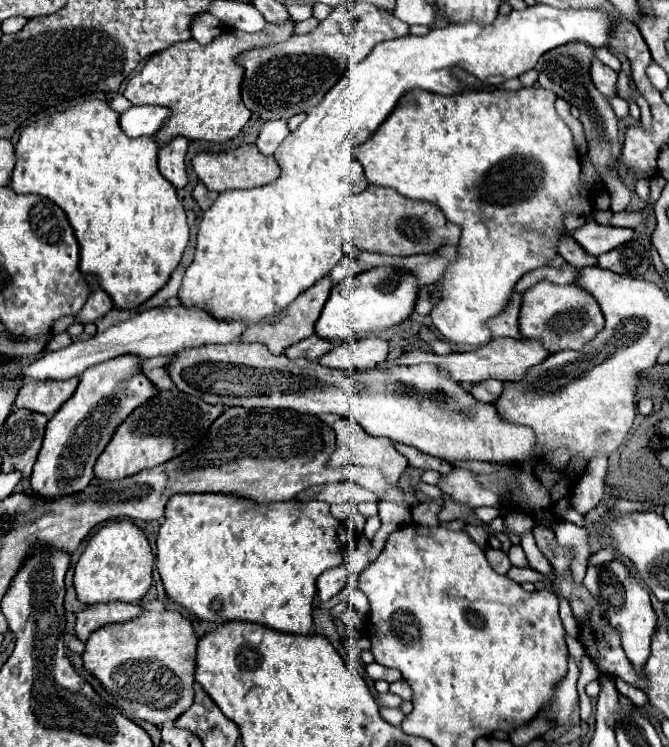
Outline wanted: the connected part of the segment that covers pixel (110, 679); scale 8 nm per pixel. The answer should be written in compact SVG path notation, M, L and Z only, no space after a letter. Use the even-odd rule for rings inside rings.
M142 612L138 618L124 622L124 624L112 624L98 628L92 632L92 636L86 642L86 650L82 654L84 668L94 674L102 686L112 694L116 700L116 706L120 712L130 714L130 718L146 720L154 726L164 726L164 724L174 724L174 720L186 712L192 706L194 698L194 668L196 668L196 642L198 638L194 636L190 620L186 620L178 612ZM138 666L144 666L142 678L134 678L134 670Z

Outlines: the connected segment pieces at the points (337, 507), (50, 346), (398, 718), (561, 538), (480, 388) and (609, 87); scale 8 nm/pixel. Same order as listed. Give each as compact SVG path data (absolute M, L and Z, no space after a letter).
M334 504L334 506L330 506L330 512L332 512L332 516L334 518L338 518L338 520L346 520L346 518L350 518L354 512L356 512L356 504Z
M67 331L54 335L52 340L45 346L44 351L57 351L61 350L72 343L71 336L67 333Z
M386 706L380 708L380 714L382 714L382 718L384 718L386 722L390 722L390 724L394 724L394 726L400 726L402 720L406 718L406 714L404 714L402 710L398 710L398 708L386 708Z
M560 522L560 526L556 526L554 534L556 534L556 540L560 546L570 548L574 552L574 556L570 558L570 572L574 574L574 580L580 582L586 574L586 566L592 556L588 530L572 526L570 522Z
M486 380L484 384L476 384L470 392L472 392L472 396L476 396L476 400L494 404L502 396L504 384L500 384L500 380Z
M592 58L590 76L592 76L594 86L596 86L602 94L606 94L606 96L614 96L614 94L616 94L618 74L616 74L612 68L608 68L606 64L602 64L598 58Z

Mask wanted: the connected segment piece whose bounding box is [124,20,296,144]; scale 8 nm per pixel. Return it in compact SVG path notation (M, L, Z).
M286 20L282 24L270 24L266 22L264 30L256 32L256 34L248 34L248 32L240 32L240 30L224 30L222 34L218 34L210 44L202 46L196 40L184 40L184 42L174 42L170 48L154 54L146 66L134 76L130 78L124 96L132 102L132 104L156 104L156 106L168 106L174 116L168 122L168 128L162 128L156 134L156 142L162 144L166 140L170 140L172 136L180 134L186 136L188 140L210 140L210 142L228 142L232 140L240 128L250 120L252 112L244 106L242 102L242 82L244 82L244 68L236 62L236 56L240 56L246 50L254 50L266 44L276 44L276 42L284 42L294 34L294 20Z

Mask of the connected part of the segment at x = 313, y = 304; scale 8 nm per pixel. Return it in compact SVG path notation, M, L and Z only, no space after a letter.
M324 276L324 280L318 280L312 288L308 288L306 292L302 292L292 304L290 308L286 308L288 312L286 314L280 314L276 322L260 322L260 324L252 324L248 326L248 330L242 334L242 340L244 342L260 342L264 344L272 354L282 354L288 346L308 338L314 334L314 326L316 326L316 320L320 318L322 314L322 308L328 300L328 294L330 294L330 288L332 288L332 282Z

